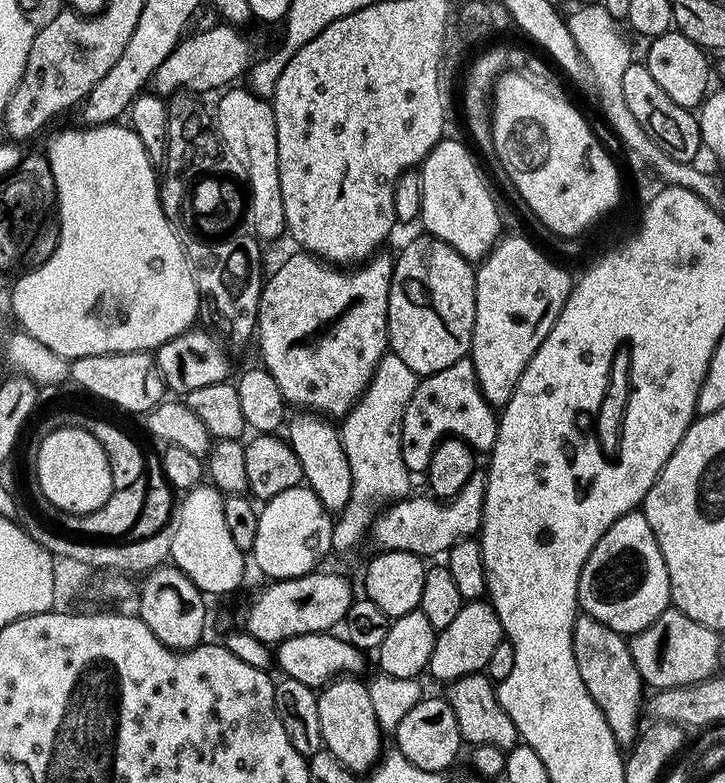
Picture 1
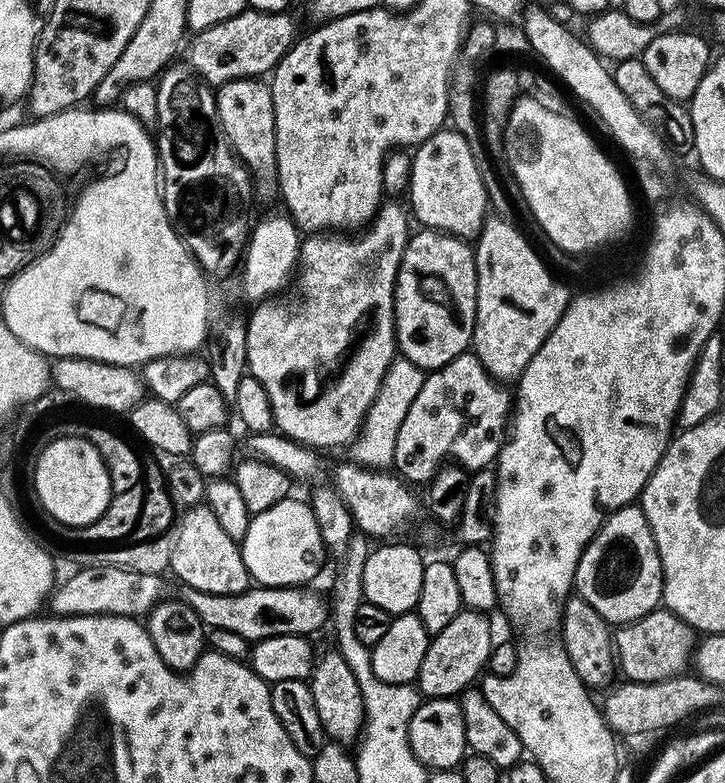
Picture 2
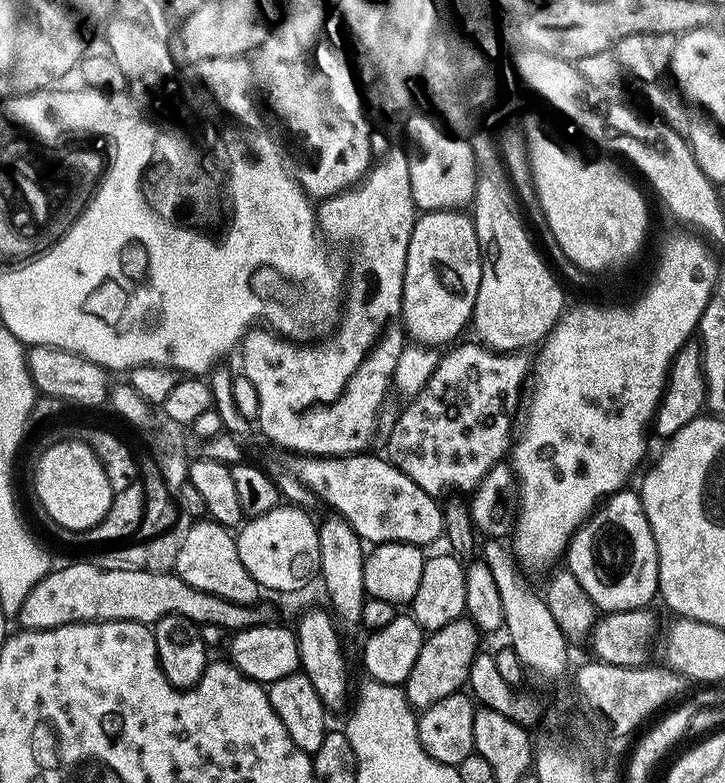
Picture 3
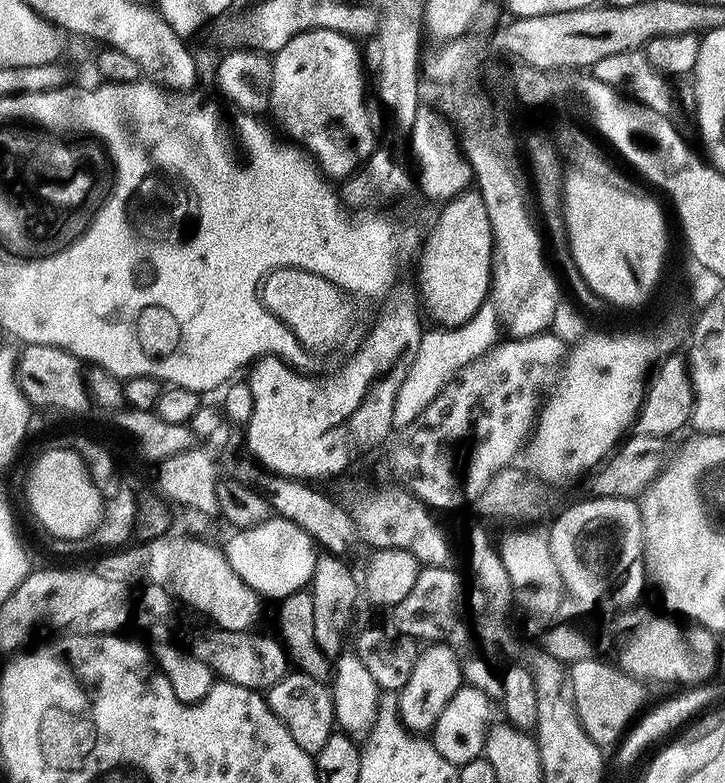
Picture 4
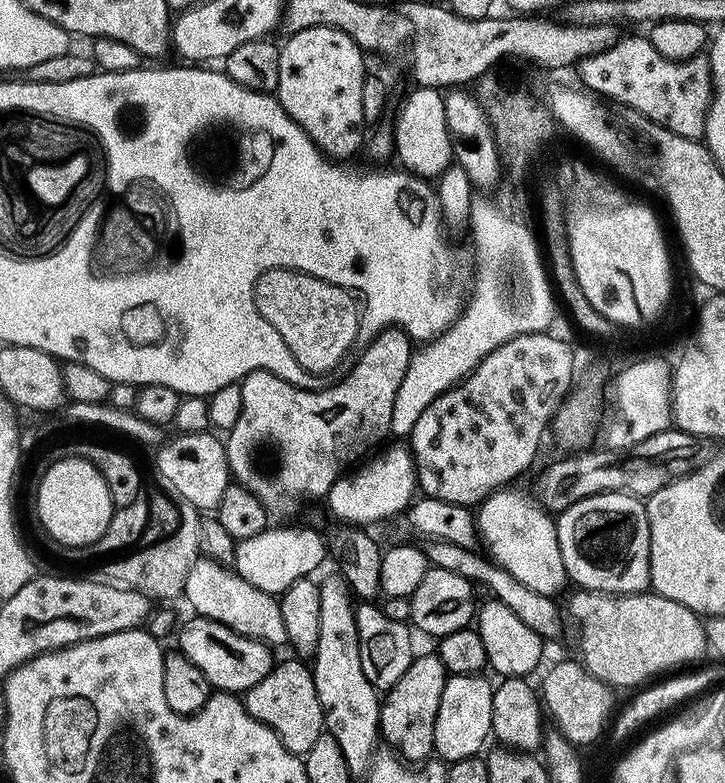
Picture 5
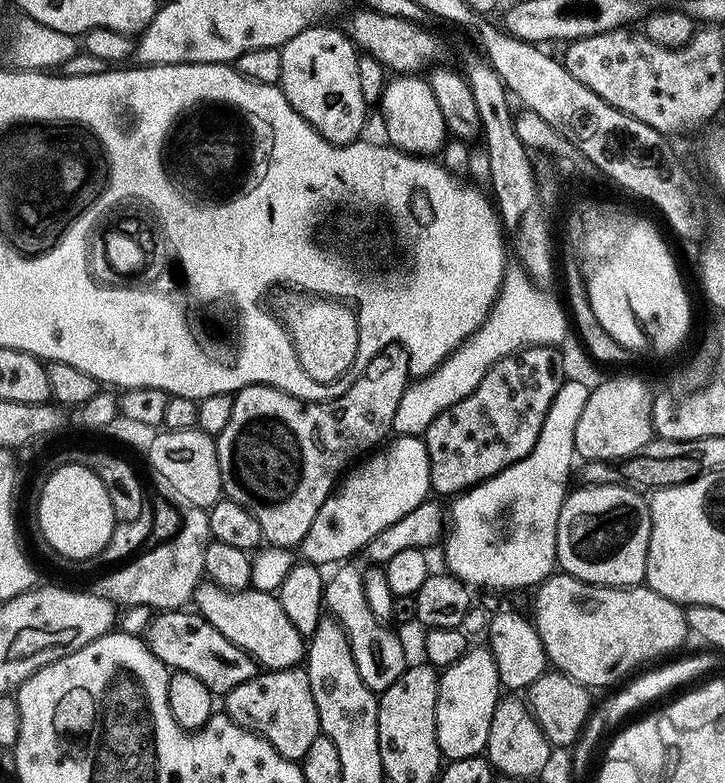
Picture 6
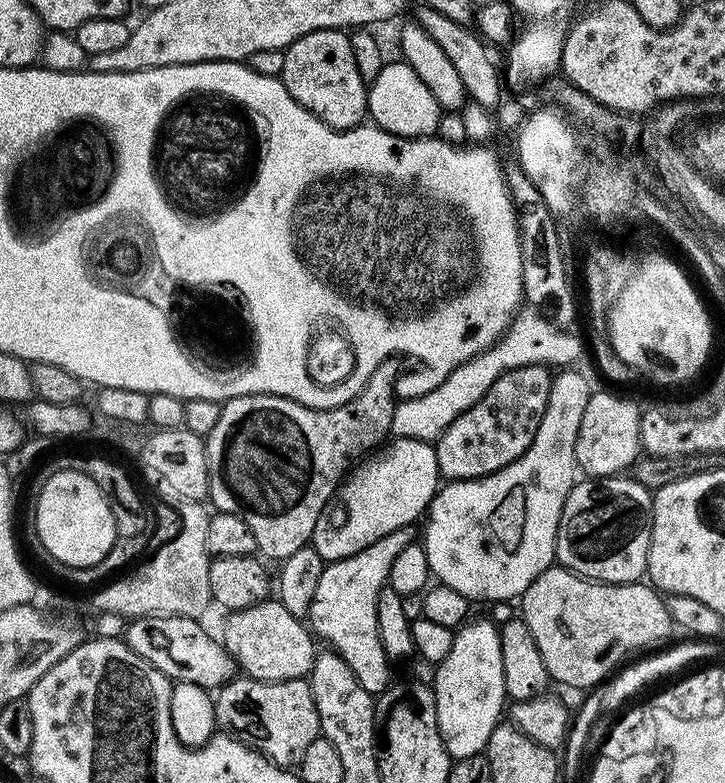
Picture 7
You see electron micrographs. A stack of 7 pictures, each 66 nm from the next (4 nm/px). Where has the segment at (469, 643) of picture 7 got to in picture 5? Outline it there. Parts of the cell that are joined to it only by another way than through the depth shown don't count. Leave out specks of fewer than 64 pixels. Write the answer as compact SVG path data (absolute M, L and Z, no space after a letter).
M469 674L467 676L449 675L446 686L442 690L442 702L438 702L438 718L434 722L434 752L441 761L451 762L480 756L483 746L492 736L492 690L493 681L487 680L484 674Z

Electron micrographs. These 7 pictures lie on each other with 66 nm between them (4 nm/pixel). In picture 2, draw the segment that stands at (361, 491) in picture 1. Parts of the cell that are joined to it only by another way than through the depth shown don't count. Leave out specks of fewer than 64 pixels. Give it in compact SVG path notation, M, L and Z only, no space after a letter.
M398 356L389 366L383 377L380 390L364 418L362 429L354 439L350 452L357 463L373 470L386 470L393 465L395 443L398 440L399 427L406 416L414 398L422 388L425 371L408 359Z

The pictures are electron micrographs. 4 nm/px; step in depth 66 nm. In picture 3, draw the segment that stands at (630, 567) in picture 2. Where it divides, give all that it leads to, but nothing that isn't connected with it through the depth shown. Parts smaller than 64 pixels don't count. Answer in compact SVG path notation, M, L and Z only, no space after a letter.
M621 490L603 501L602 507L588 517L586 523L572 535L566 553L567 571L578 578L582 590L590 594L601 613L633 612L635 608L647 608L658 596L658 550L654 542L654 534L650 530L650 522L644 513L644 507L635 491Z

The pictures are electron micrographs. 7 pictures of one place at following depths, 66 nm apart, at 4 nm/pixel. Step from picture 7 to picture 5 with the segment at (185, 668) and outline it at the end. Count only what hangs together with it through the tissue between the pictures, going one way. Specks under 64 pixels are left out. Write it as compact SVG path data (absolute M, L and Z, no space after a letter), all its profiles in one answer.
M193 615L192 620L186 619L179 625L178 637L180 644L178 650L202 674L206 674L206 682L218 692L230 692L233 694L247 694L266 674L270 674L274 667L272 660L273 649L269 645L263 644L260 640L255 640L249 636L238 634L230 630L222 622L214 622L205 616Z

